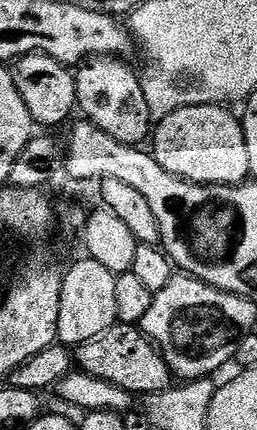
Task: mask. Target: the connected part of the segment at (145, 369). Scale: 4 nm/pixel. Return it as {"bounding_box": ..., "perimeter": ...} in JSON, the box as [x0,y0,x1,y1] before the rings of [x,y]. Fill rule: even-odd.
{"bounding_box":[75,323,175,395],"perimeter":[[[118,323],[103,331],[103,335],[97,335],[95,339],[76,346],[75,365],[80,372],[118,385],[119,388],[126,389],[134,395],[165,393],[175,381],[163,355],[149,340],[149,336],[136,325]]]}

